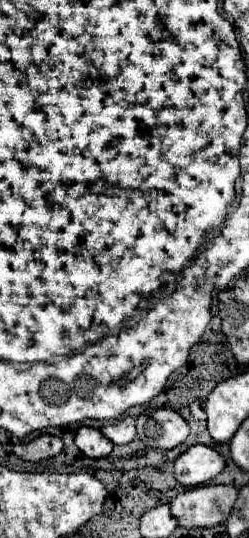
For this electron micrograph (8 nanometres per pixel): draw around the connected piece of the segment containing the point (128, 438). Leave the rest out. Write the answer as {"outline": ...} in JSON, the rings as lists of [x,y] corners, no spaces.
{"outline":[[[133,417],[121,419],[121,421],[113,423],[113,425],[103,427],[101,433],[107,439],[111,439],[115,445],[129,445],[135,439],[135,419]]]}

